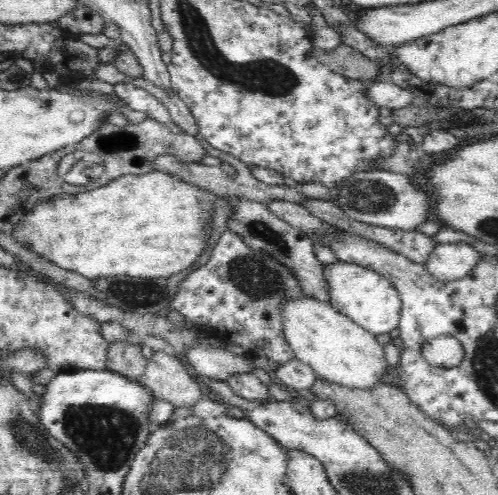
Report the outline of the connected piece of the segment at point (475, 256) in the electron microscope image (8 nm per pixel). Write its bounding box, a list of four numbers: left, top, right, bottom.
[423,243,482,282]

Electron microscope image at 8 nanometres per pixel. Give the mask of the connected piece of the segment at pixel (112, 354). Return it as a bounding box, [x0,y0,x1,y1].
[107,340,147,380]

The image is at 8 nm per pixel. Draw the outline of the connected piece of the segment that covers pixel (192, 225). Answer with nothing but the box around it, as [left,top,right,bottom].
[9,172,218,280]

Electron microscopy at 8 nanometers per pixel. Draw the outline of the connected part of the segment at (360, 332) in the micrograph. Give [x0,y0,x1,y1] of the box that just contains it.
[282,295,386,390]

